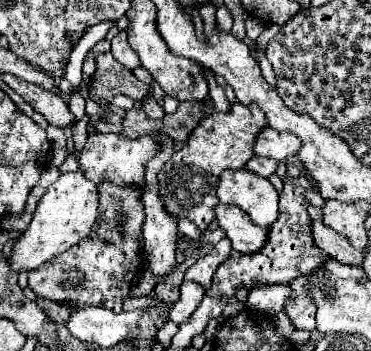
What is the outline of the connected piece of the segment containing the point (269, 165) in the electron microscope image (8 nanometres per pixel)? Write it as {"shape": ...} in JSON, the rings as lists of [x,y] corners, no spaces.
{"shape":[[[253,156],[249,162],[247,162],[247,166],[245,166],[247,170],[253,170],[255,174],[267,174],[267,178],[275,172],[275,168],[277,168],[277,162],[271,162],[269,158],[259,158],[259,156]]]}

